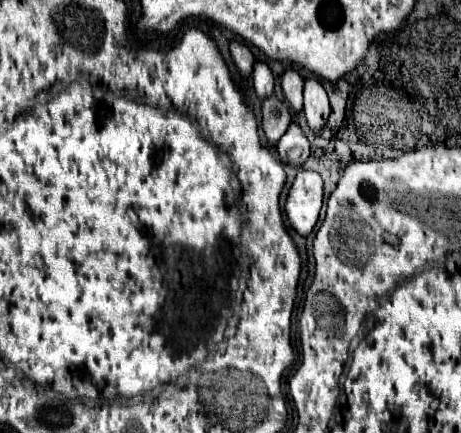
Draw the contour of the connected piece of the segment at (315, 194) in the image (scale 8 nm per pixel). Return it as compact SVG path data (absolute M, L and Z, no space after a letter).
M298 170L296 180L288 192L286 216L300 236L308 236L318 222L324 202L324 182L318 172Z

